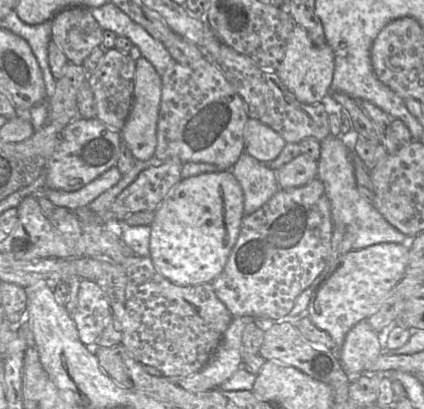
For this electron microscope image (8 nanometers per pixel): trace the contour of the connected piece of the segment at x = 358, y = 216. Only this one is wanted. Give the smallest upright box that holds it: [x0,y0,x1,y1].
[317,135,408,250]

